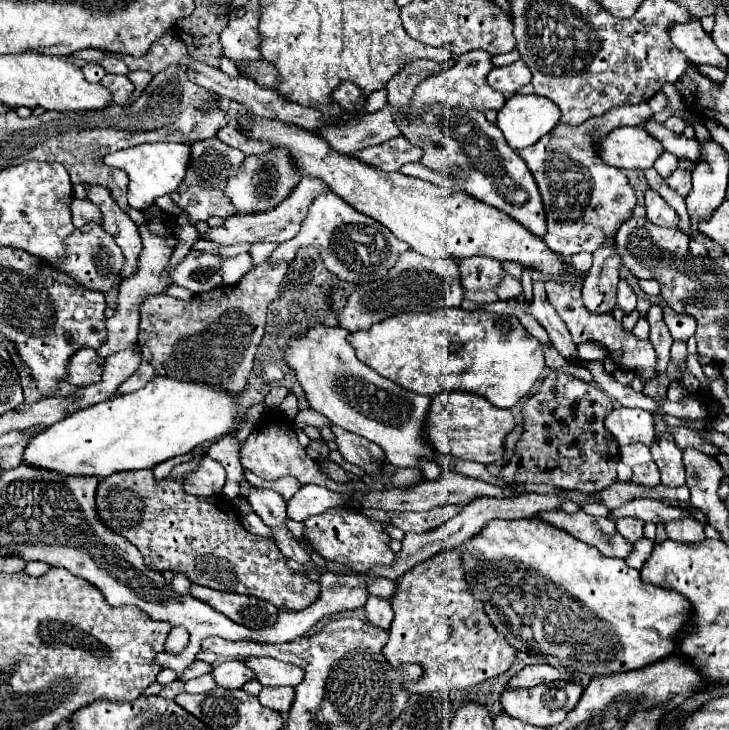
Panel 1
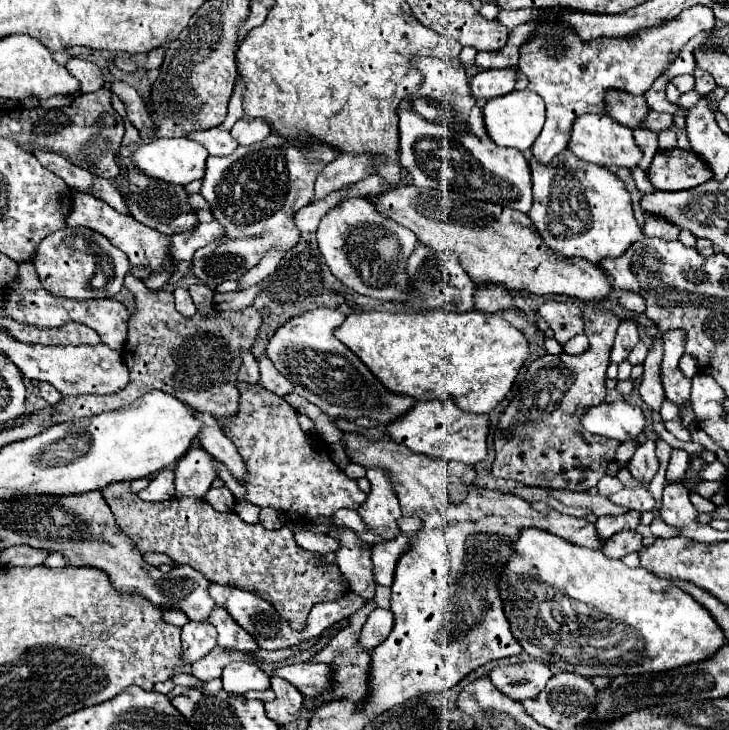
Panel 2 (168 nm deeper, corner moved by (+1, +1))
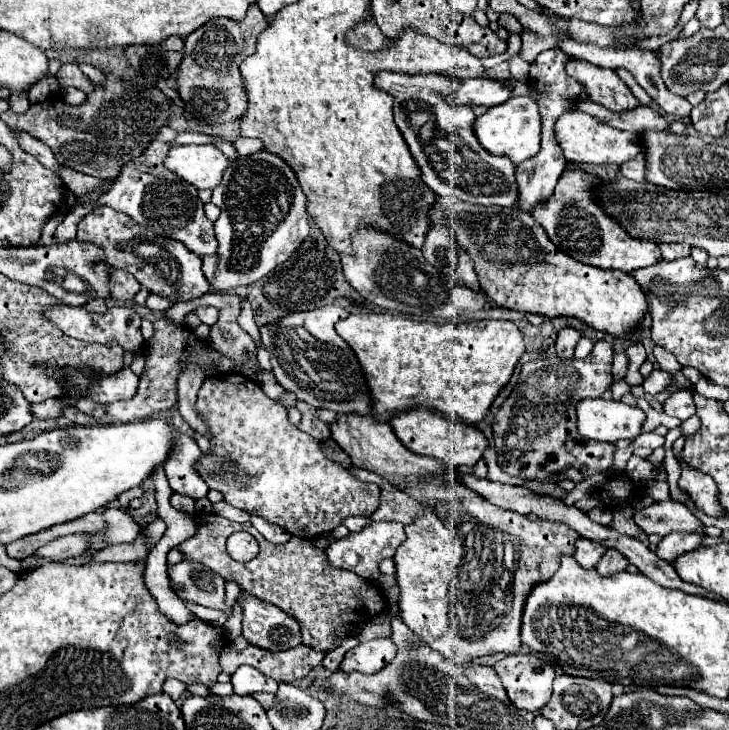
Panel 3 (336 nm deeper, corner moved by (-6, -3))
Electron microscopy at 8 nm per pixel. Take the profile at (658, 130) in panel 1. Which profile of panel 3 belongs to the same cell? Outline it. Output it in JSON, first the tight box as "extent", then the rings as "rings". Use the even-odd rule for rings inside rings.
{"extent":[566,59,638,113],"rings":[[[570,59],[566,65],[566,73],[572,79],[580,81],[582,89],[586,89],[586,97],[610,111],[620,113],[638,107],[638,99],[612,69],[592,65],[584,59]]]}

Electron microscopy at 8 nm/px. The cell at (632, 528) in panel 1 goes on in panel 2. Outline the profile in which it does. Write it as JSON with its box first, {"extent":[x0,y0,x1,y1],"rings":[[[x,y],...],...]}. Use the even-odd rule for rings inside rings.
{"extent":[601,529,643,559],"rings":[[[627,529],[627,531],[615,533],[615,537],[609,537],[601,551],[611,559],[621,559],[623,555],[639,551],[641,547],[643,547],[643,537],[637,531]]]}

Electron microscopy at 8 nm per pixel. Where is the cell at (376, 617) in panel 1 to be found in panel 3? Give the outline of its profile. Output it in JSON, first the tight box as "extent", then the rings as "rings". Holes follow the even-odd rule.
{"extent":[340,639,396,673],"rings":[[[372,639],[358,643],[354,649],[350,649],[340,665],[342,673],[374,673],[380,671],[388,659],[396,655],[396,645],[392,639]]]}

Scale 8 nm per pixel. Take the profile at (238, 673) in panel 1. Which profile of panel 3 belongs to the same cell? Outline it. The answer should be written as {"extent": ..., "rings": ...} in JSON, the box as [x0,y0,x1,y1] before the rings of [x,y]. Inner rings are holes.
{"extent":[232,665,278,695],"rings":[[[242,665],[234,675],[232,675],[232,685],[236,695],[252,695],[258,691],[268,691],[276,693],[278,683],[266,675],[262,675],[258,669],[250,665]]]}

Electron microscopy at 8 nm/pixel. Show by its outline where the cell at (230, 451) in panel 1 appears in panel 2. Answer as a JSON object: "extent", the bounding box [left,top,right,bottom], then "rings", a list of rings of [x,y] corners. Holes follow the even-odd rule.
{"extent":[57,273,261,429],"rings":[[[131,273],[125,275],[125,287],[135,297],[135,313],[129,317],[129,337],[123,347],[129,383],[125,389],[109,395],[77,395],[63,399],[59,405],[63,415],[57,423],[119,409],[151,389],[161,389],[179,397],[193,409],[209,413],[225,429],[227,421],[239,411],[237,371],[241,367],[241,353],[249,351],[259,335],[261,315],[257,309],[245,307],[239,311],[217,311],[213,315],[197,311],[193,317],[185,317],[175,309],[171,291],[151,291]]]}

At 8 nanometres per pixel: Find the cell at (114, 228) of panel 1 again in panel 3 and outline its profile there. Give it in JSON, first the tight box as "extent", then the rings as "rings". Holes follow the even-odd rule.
{"extent":[12,131,58,173],"rings":[[[12,131],[14,137],[18,137],[18,145],[22,145],[22,151],[34,155],[42,165],[46,165],[48,169],[52,169],[54,173],[58,173],[58,161],[54,159],[54,153],[36,137],[24,133],[24,131]]]}

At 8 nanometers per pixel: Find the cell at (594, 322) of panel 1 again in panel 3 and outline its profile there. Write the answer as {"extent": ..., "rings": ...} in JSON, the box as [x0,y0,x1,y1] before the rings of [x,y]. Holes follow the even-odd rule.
{"extent":[554,327,580,359],"rings":[[[572,327],[560,329],[558,339],[556,339],[556,343],[554,343],[558,357],[562,357],[562,359],[572,359],[572,357],[574,357],[574,347],[576,347],[578,341],[580,341],[580,333],[578,333],[576,329],[572,329]]]}

